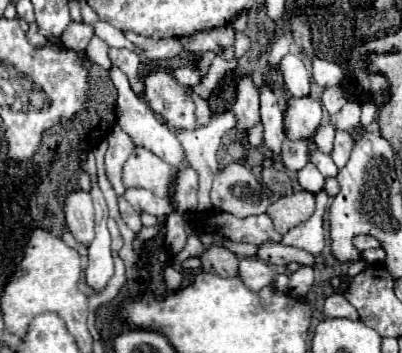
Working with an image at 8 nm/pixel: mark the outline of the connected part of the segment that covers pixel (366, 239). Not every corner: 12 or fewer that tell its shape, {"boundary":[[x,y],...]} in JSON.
{"boundary":[[356,236],[358,250],[380,248],[374,236]]}

